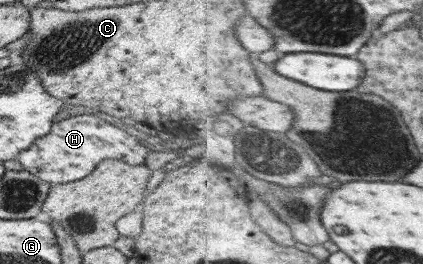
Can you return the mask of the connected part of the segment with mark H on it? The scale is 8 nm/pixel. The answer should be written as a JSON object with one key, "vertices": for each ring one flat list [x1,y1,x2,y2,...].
{"vertices":[[93,111,52,122,49,132,33,142,28,149,17,154,18,163,24,171,50,185,81,180,103,160,120,160,128,165,142,165,150,153,150,149,142,142,112,125,109,119,93,114]]}

